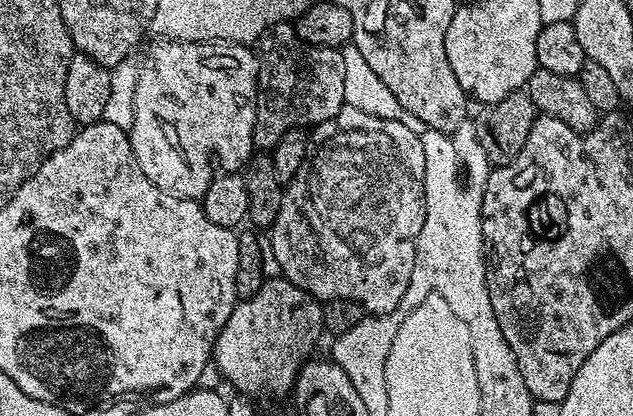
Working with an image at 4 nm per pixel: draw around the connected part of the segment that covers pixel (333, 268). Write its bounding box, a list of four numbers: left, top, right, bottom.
[268,109,426,316]

